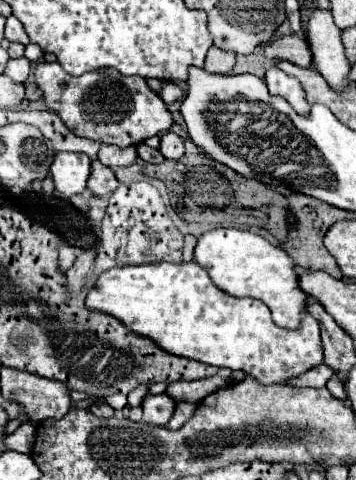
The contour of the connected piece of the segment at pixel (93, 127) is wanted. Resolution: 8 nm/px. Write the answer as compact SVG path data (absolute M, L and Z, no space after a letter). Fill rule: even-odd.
M40 62L34 70L36 84L44 94L46 106L56 112L62 122L80 138L114 144L120 148L136 146L146 138L164 134L172 128L174 120L162 98L152 92L144 78L124 76L118 70L94 70L82 76L70 76L58 62Z

